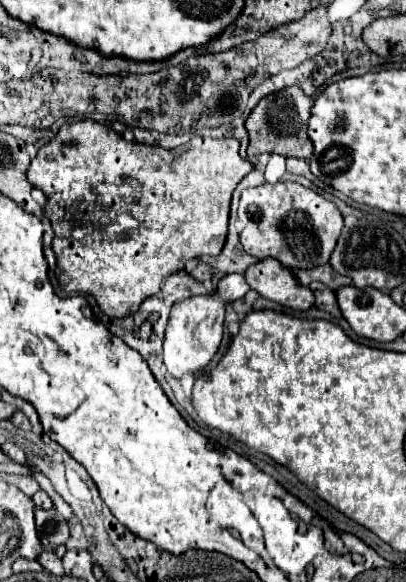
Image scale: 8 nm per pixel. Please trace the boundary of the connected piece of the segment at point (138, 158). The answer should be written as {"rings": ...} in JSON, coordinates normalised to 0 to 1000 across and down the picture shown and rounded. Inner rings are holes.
{"rings":[[[200,206],[185,213],[160,213],[150,216],[145,230],[135,234],[135,241],[126,241],[121,247],[101,251],[91,268],[76,275],[76,285],[67,292],[67,309],[96,323],[111,337],[116,337],[116,351],[111,351],[111,371],[126,378],[135,409],[131,409],[131,430],[140,440],[140,464],[135,474],[145,481],[145,488],[165,498],[165,502],[195,502],[195,505],[224,505],[244,529],[268,543],[268,546],[308,546],[328,536],[342,533],[347,519],[367,509],[382,509],[397,495],[397,485],[416,474],[441,467],[446,460],[456,460],[456,454],[470,443],[495,443],[495,440],[534,440],[549,426],[554,405],[559,405],[559,378],[564,378],[564,351],[569,351],[569,333],[579,326],[579,320],[599,309],[599,302],[608,302],[623,292],[623,282],[599,275],[589,268],[589,244],[579,237],[500,237],[500,234],[480,234],[470,244],[426,254],[426,258],[406,258],[397,251],[367,251],[367,247],[342,247],[342,244],[313,244],[298,230],[288,230],[283,223],[229,210],[229,206]],[[293,368],[318,368],[337,378],[337,392],[313,395],[288,381]]]}

